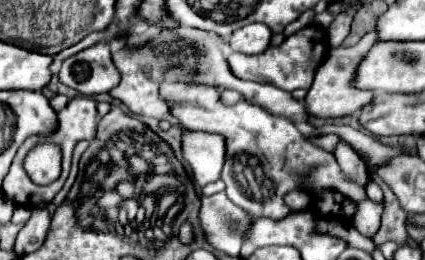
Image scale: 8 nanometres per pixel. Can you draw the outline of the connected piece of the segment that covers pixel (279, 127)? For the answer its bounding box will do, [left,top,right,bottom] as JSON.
[161,84,367,220]

